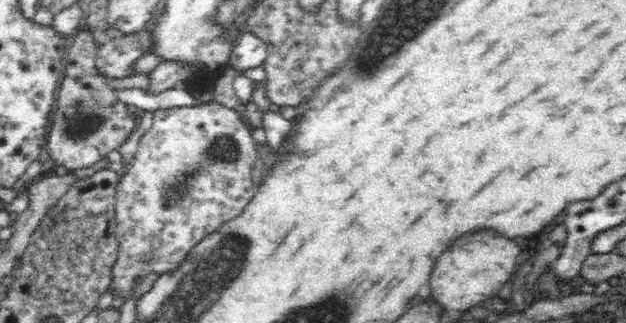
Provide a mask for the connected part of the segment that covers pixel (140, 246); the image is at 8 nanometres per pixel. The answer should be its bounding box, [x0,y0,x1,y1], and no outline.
[110,101,259,300]

